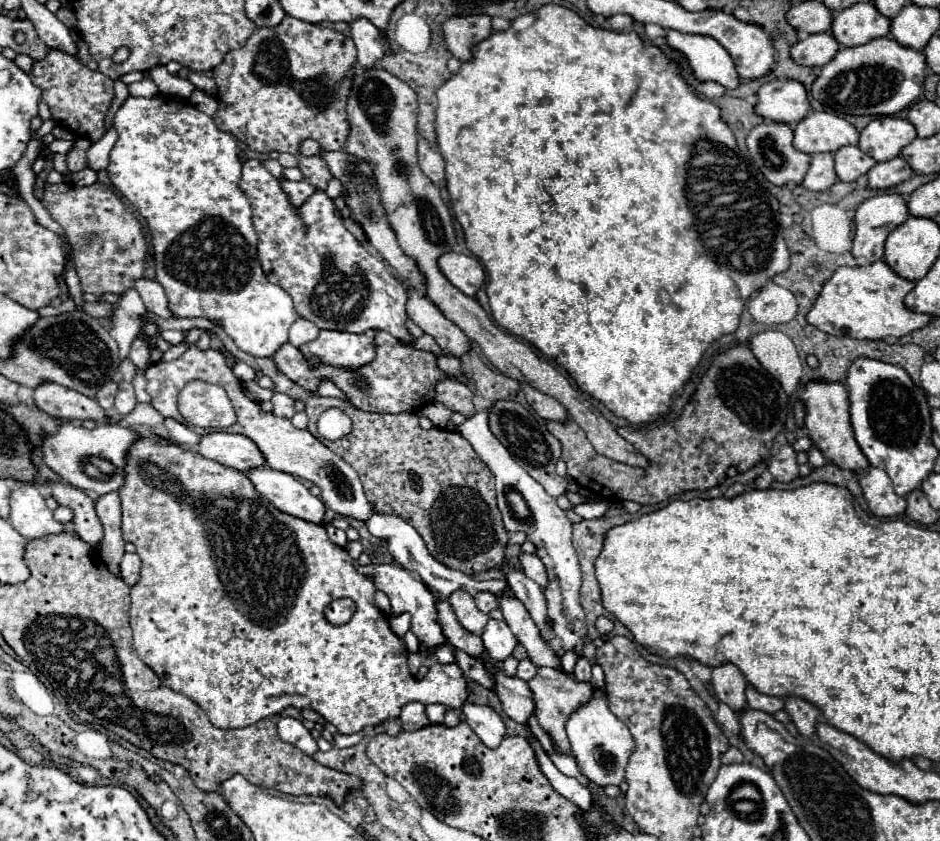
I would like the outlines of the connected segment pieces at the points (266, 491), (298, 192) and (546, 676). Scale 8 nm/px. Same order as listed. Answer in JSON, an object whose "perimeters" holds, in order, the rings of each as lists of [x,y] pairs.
{"perimeters":[[[[267,466],[249,470],[247,476],[255,484],[255,488],[281,512],[323,526],[325,504],[317,496],[313,496],[299,478]]],[[[279,180],[279,184],[283,186],[283,192],[287,194],[287,198],[291,198],[291,206],[303,206],[303,202],[315,192],[315,188],[309,186],[305,180],[301,182]]],[[[539,668],[537,676],[533,680],[529,680],[529,688],[535,694],[535,710],[537,710],[537,718],[539,718],[539,726],[553,738],[553,744],[557,746],[557,750],[561,754],[569,754],[571,752],[571,744],[567,742],[567,718],[579,710],[579,706],[583,706],[583,702],[587,702],[587,698],[591,698],[593,694],[593,686],[589,682],[575,682],[571,676],[553,670],[553,668]]]]}

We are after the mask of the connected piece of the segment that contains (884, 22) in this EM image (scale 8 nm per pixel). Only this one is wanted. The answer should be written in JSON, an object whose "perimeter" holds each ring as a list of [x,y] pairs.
{"perimeter":[[[859,2],[853,4],[833,18],[831,34],[841,46],[859,46],[867,44],[869,40],[883,38],[891,30],[891,20],[871,4]]]}

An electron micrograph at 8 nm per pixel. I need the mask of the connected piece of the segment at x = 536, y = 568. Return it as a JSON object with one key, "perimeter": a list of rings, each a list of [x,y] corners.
{"perimeter":[[[521,554],[521,566],[527,578],[531,578],[533,582],[537,582],[543,590],[543,586],[547,586],[547,574],[543,574],[543,562],[539,562],[537,556],[531,554]]]}

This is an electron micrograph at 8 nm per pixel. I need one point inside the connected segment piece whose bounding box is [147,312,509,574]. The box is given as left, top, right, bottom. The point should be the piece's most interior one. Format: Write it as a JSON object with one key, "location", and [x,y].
{"location":[433,478]}

